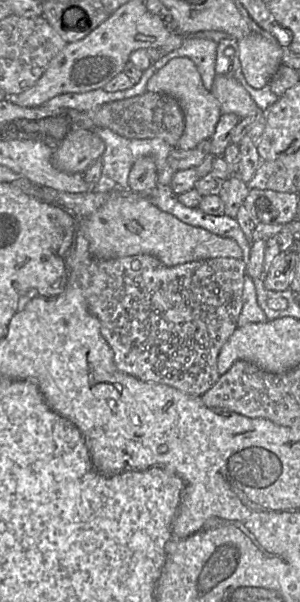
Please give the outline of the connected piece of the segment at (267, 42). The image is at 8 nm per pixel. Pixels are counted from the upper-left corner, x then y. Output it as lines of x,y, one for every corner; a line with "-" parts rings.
251,32
238,41
242,74
249,86
266,86
280,65
284,47
274,38

